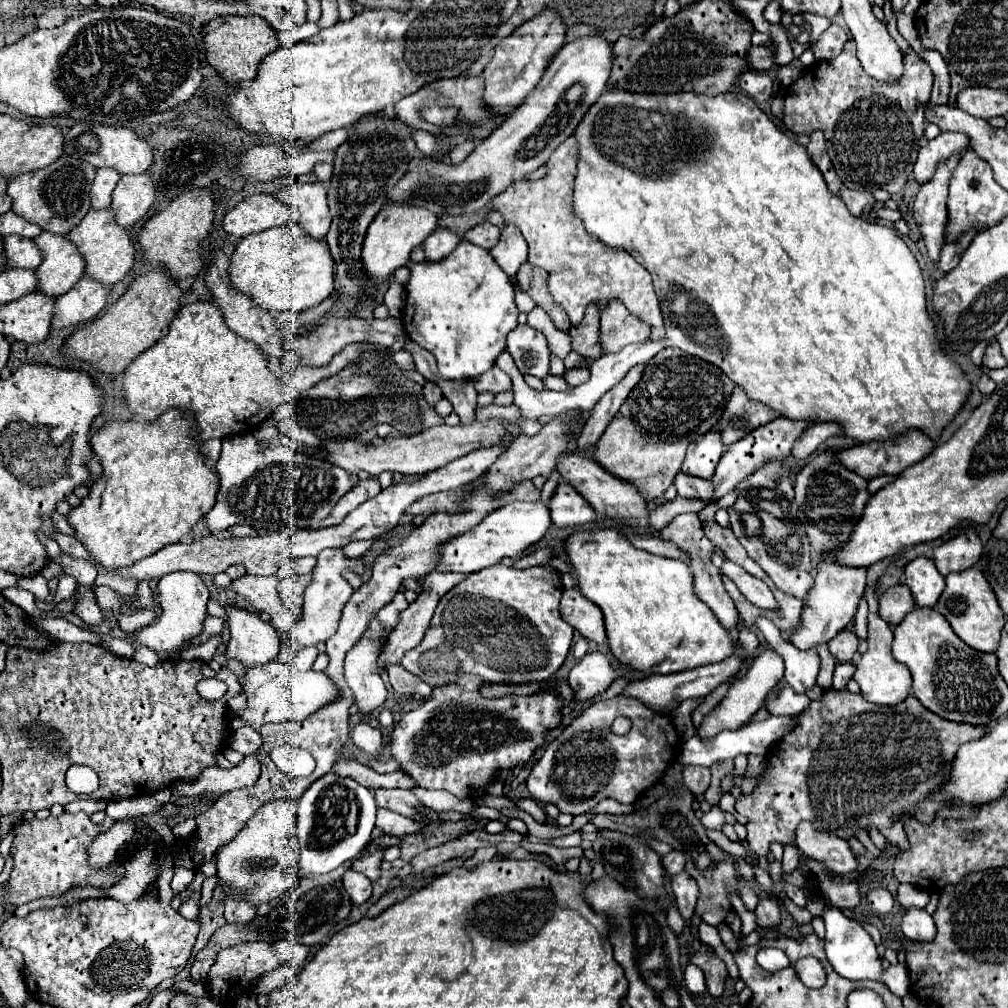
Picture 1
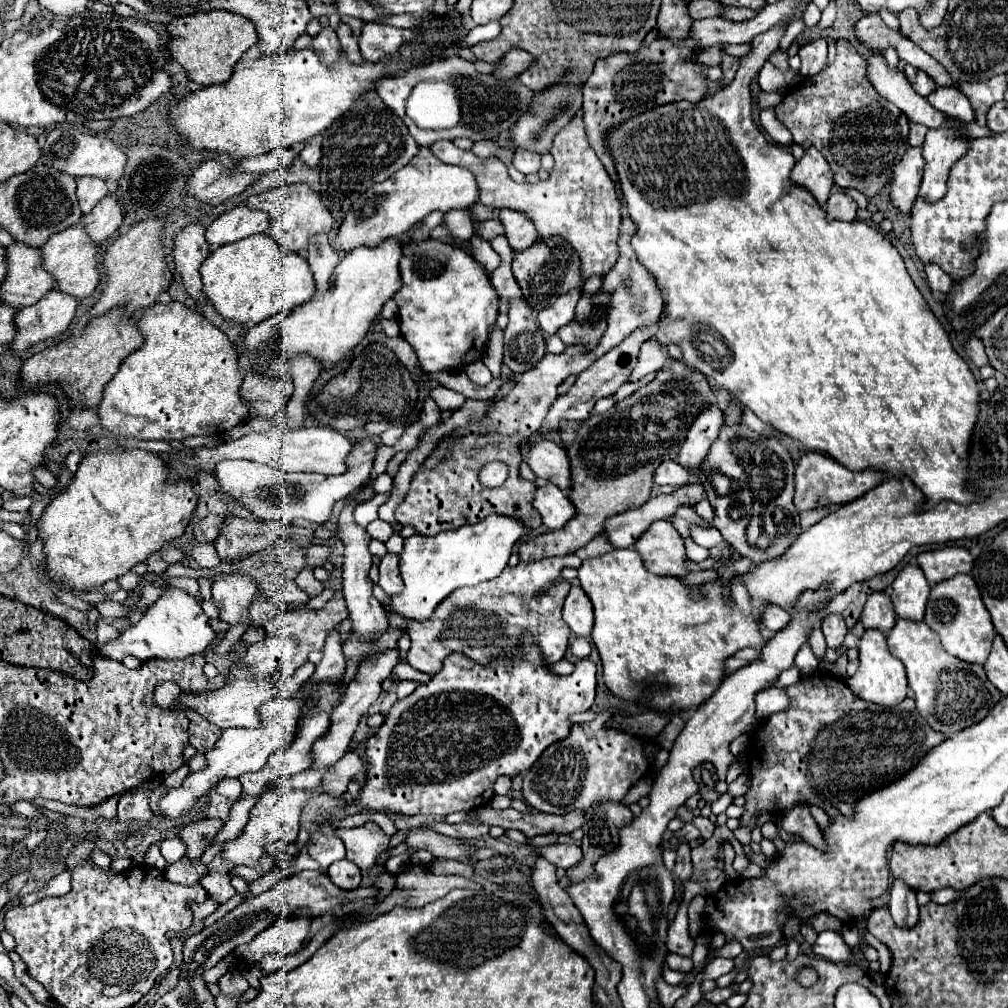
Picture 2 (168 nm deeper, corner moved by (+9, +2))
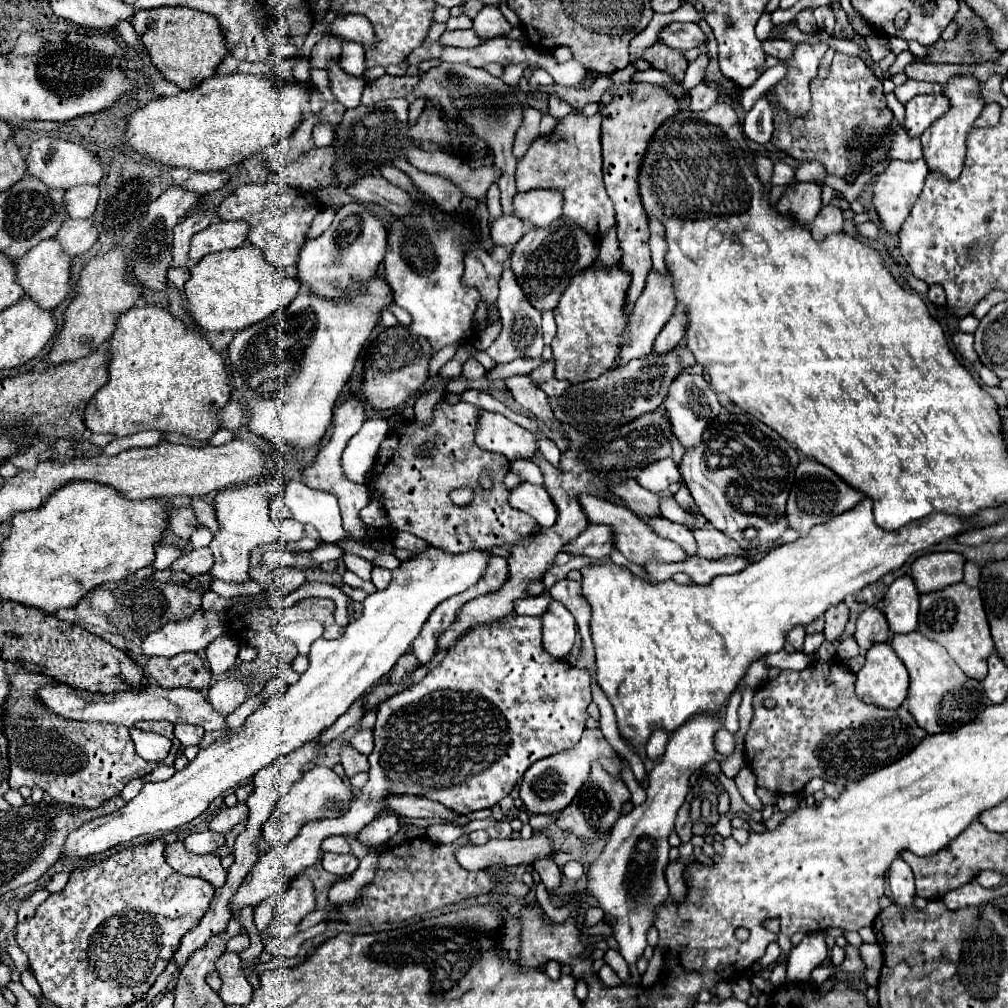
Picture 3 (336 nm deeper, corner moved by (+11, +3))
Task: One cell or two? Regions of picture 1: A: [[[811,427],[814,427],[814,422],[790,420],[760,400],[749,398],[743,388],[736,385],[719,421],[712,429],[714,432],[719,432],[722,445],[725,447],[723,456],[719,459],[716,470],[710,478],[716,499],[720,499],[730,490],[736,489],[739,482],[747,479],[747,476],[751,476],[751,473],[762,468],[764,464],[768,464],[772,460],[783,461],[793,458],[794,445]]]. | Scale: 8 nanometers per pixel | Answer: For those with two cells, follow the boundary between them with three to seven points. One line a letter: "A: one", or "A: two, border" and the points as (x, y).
A: two, border (782, 415), (756, 427), (725, 448)

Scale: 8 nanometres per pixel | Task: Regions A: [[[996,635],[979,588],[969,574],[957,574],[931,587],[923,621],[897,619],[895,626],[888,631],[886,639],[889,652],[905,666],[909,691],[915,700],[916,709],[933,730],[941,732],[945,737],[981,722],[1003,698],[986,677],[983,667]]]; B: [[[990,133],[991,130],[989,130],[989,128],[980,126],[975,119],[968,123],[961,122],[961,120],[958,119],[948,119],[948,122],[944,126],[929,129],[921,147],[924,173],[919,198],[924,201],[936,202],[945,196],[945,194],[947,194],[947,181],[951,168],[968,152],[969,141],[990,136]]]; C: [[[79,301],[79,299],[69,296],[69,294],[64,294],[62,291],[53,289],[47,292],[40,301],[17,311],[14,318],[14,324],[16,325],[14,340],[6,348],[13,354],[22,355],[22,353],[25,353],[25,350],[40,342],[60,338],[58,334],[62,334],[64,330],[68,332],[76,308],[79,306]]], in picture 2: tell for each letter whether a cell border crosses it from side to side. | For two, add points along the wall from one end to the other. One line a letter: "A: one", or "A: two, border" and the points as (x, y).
A: two, border (922, 621), (938, 635), (941, 646), (948, 653), (964, 661), (982, 665)
B: one
C: one

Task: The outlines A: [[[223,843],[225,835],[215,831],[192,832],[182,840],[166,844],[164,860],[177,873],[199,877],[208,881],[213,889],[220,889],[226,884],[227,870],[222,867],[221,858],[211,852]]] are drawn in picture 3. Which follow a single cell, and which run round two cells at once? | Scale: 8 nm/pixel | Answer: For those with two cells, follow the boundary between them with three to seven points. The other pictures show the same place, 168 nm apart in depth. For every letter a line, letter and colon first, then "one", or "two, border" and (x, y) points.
A: two, border (181, 840), (181, 843), (190, 852), (210, 853)

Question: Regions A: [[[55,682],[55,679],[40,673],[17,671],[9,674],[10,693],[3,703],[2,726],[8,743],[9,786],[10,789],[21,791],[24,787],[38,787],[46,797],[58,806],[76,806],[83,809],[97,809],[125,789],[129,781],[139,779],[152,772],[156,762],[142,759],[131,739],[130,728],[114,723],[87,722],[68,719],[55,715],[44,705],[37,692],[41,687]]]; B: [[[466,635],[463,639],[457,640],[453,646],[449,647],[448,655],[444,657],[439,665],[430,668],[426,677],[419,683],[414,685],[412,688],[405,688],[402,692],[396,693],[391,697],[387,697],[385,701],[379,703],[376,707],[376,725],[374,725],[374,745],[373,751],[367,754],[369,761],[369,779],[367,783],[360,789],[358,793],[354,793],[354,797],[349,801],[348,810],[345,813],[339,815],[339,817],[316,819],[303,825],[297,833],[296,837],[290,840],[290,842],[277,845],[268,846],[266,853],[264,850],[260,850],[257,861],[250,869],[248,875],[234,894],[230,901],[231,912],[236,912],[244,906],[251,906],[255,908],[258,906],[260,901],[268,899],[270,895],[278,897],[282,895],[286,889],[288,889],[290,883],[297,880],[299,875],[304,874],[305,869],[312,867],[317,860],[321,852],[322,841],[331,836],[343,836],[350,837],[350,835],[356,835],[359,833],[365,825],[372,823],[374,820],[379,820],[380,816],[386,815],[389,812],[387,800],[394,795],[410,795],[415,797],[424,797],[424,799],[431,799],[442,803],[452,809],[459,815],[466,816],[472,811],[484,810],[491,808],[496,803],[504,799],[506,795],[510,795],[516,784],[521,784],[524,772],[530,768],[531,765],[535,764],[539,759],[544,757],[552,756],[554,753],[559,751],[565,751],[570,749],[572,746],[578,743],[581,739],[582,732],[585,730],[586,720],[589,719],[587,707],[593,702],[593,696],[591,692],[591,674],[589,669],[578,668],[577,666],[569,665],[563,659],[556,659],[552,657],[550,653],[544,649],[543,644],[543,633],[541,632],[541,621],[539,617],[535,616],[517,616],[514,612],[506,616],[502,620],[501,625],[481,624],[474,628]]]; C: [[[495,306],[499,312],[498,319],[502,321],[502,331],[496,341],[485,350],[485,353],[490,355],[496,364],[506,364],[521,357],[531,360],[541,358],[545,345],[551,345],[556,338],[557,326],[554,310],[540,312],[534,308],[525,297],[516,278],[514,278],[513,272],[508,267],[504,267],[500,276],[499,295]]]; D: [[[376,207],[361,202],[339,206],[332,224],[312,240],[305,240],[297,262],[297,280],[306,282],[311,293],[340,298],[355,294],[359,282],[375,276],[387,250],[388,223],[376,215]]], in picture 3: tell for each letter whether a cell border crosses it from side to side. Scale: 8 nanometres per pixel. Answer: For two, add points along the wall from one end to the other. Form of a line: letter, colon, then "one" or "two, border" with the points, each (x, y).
A: one
B: one
C: two, border (541, 312), (540, 325), (542, 341), (545, 344)
D: one

